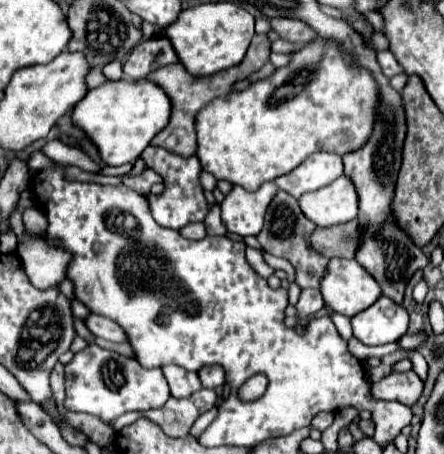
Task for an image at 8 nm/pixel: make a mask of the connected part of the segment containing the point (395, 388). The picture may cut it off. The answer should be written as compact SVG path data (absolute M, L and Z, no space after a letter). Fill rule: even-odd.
M414 370L402 374L388 374L380 382L374 384L372 392L380 400L394 400L406 406L412 406L422 396L424 382Z

